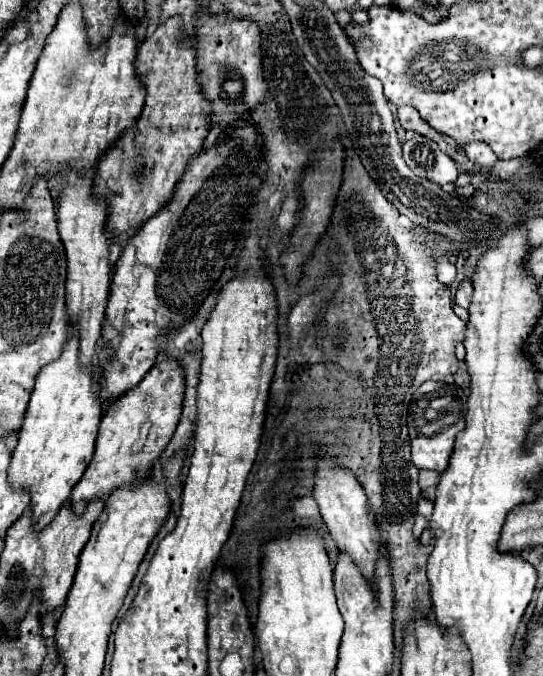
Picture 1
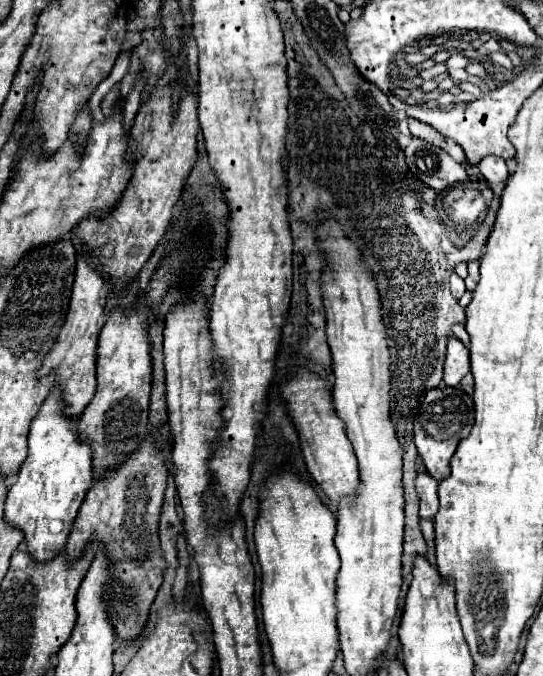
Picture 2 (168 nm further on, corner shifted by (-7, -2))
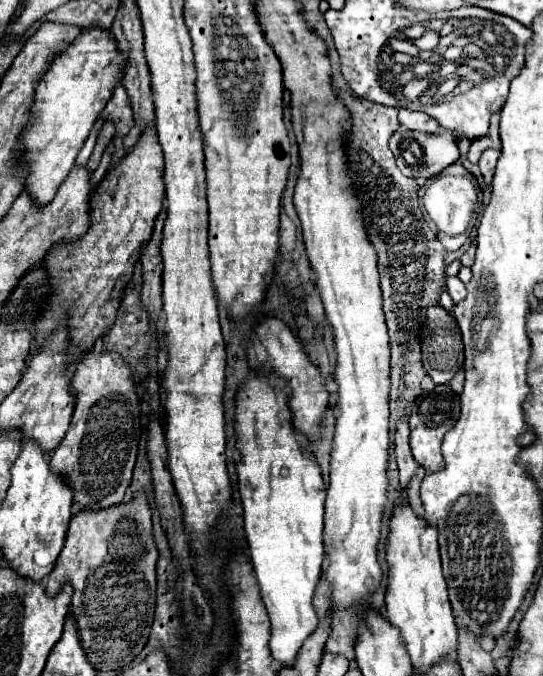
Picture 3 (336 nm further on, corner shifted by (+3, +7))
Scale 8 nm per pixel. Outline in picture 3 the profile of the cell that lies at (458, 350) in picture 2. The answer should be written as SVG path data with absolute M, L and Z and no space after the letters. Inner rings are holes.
M430 306L422 330L422 360L434 384L446 384L464 364L460 328L452 314L440 306Z

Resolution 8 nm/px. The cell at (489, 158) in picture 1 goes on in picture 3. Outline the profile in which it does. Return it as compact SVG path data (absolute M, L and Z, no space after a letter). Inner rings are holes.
M488 148L482 152L482 158L478 162L480 170L482 170L482 176L486 180L486 184L492 182L492 176L494 176L494 168L496 168L496 162L500 158L500 150L494 150L494 148Z

